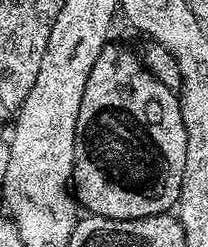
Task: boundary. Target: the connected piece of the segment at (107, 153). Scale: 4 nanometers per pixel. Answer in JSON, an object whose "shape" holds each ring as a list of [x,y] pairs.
{"shape":[[[109,41],[102,53],[98,53],[94,69],[90,69],[86,93],[82,93],[82,109],[78,109],[72,186],[79,206],[85,212],[107,219],[141,219],[171,212],[180,202],[187,140],[177,92],[149,73],[133,48],[131,51]]]}

